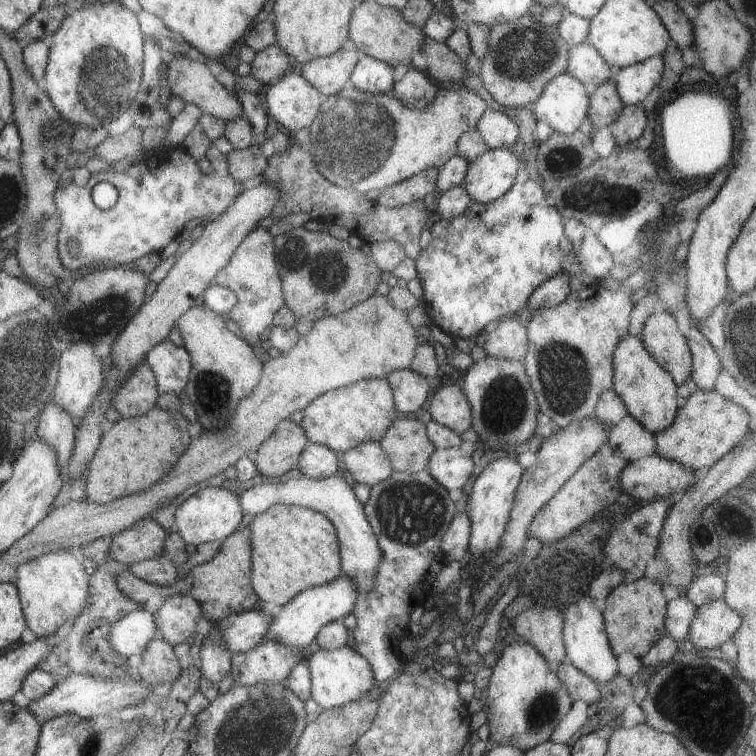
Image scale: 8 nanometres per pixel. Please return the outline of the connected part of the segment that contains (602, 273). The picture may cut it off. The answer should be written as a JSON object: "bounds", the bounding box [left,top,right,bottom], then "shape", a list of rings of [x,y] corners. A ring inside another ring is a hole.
{"bounds":[578,232,615,279],"shape":[[[590,232],[580,241],[578,248],[580,270],[590,278],[603,279],[615,265],[611,252],[598,240],[595,232]]]}

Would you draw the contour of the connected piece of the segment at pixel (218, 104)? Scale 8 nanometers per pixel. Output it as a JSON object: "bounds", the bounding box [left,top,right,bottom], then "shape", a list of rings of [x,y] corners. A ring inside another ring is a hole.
{"bounds":[166,55,242,121],"shape":[[[186,55],[167,56],[166,80],[170,94],[176,94],[185,103],[194,103],[205,113],[226,121],[242,117],[242,107],[237,99],[237,95],[229,91],[223,84],[218,82],[214,71],[208,62],[192,60]]]}

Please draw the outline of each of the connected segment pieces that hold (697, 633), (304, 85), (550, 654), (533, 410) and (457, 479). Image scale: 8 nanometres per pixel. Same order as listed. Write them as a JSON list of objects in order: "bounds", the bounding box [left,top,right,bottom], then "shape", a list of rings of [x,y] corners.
[{"bounds":[687,597,742,650],"shape":[[[723,597],[700,605],[689,626],[687,638],[698,650],[721,647],[740,628],[742,618],[726,606]]]},{"bounds":[265,70,326,135],"shape":[[[297,70],[269,85],[265,102],[267,113],[292,135],[314,122],[326,99]]]},{"bounds":[514,607,565,672],"shape":[[[556,607],[527,608],[515,617],[514,632],[520,641],[534,645],[556,672],[565,660],[563,613]]]},{"bounds":[461,355,539,450],"shape":[[[486,355],[465,371],[461,389],[470,404],[471,429],[478,434],[480,445],[492,450],[530,440],[538,428],[539,404],[523,361]]]},{"bounds":[427,447,474,491],"shape":[[[460,447],[437,448],[429,458],[427,469],[434,480],[437,480],[447,491],[452,488],[462,488],[468,479],[472,479],[474,463],[471,454]]]}]

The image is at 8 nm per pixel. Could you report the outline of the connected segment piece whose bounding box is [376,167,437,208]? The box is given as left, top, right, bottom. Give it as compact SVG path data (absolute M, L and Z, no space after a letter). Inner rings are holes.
M425 168L396 184L383 188L376 202L394 208L423 200L426 194L436 192L437 168Z

